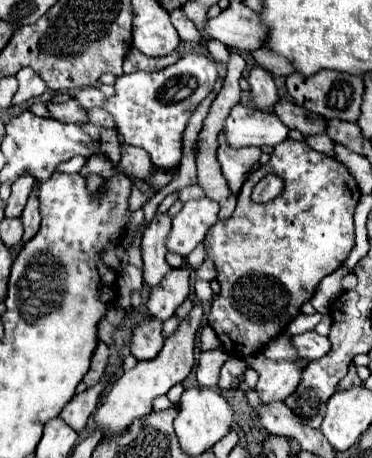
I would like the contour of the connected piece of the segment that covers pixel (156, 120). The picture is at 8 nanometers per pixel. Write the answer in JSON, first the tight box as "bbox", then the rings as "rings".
{"bbox":[102,54,218,170],"rings":[[[184,54],[176,64],[166,66],[162,70],[132,72],[132,74],[124,74],[124,76],[116,78],[114,96],[106,98],[102,108],[112,114],[114,122],[116,122],[116,132],[120,134],[120,138],[124,142],[144,148],[150,154],[154,166],[164,168],[164,170],[174,170],[174,168],[178,168],[178,164],[182,160],[182,132],[186,128],[186,122],[190,120],[196,106],[212,92],[216,78],[218,78],[218,74],[216,74],[216,64],[212,58],[206,58],[202,54]]]}

